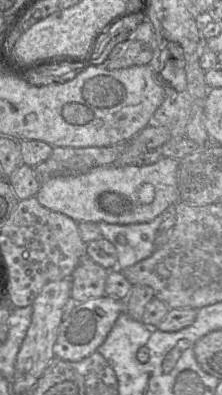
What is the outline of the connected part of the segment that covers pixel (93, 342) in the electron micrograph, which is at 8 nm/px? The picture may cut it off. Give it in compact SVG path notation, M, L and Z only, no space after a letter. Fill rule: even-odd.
M109 295L78 303L59 326L53 349L55 357L69 361L80 361L93 354L105 341L122 312L125 312L125 301Z

